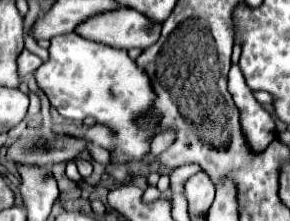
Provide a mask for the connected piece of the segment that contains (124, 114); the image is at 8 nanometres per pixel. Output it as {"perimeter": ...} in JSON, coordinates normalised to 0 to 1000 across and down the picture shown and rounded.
{"perimeter":[[[221,149],[221,158],[193,158],[172,176],[172,276],[152,285],[138,312],[124,312],[124,367],[145,394],[145,412],[159,421],[159,439],[172,448],[172,475],[200,493],[200,511],[221,538],[290,538],[303,520],[331,529],[331,548],[366,557],[393,584],[393,602],[407,611],[407,665],[386,683],[393,738],[448,738],[448,729],[483,729],[497,710],[497,692],[510,683],[510,629],[531,602],[531,584],[490,584],[469,575],[462,529],[483,502],[503,502],[524,457],[531,457],[531,412],[517,394],[510,348],[490,330],[490,312],[441,258],[441,240],[428,222],[393,222],[310,176],[276,167],[269,149]]]}

